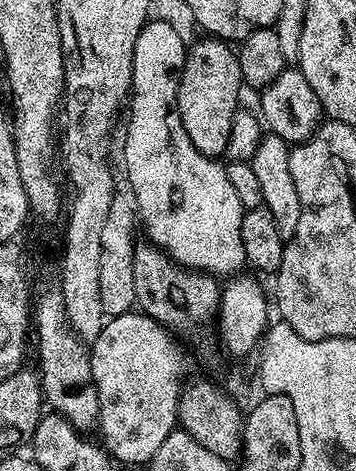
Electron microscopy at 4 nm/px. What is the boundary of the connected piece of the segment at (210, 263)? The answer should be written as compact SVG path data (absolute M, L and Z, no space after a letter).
M152 18L144 23L143 30L139 32L137 37L137 45L133 53L133 69L131 70L131 90L129 95L129 107L131 103L131 120L127 123L127 140L123 143L123 159L127 162L127 179L131 182L129 188L130 194L135 200L138 218L141 220L141 227L147 230L146 238L155 246L167 252L175 262L182 267L192 267L194 271L209 271L216 277L231 277L236 273L244 270L247 258L245 257L245 245L241 245L241 221L245 208L241 205L241 201L237 197L237 193L233 189L233 184L229 182L229 173L226 166L220 162L218 158L202 155L193 145L193 141L189 141L189 133L185 133L185 125L181 125L181 117L179 110L175 108L175 94L179 88L179 79L183 75L183 66L187 60L189 50L188 44L183 44L183 39L179 36L179 31L171 23L166 23L163 19Z

